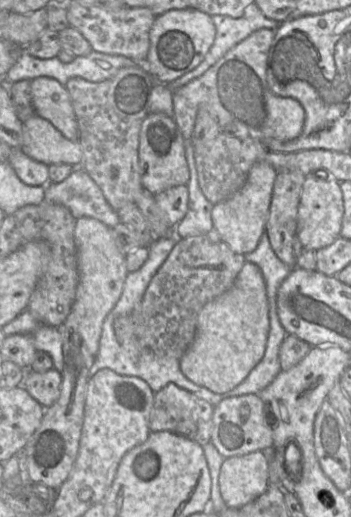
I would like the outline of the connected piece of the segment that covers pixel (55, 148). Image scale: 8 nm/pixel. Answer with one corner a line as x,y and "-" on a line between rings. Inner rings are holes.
37,114
23,122
23,142
20,149
33,160
47,166
82,162
79,141
68,140
49,121

